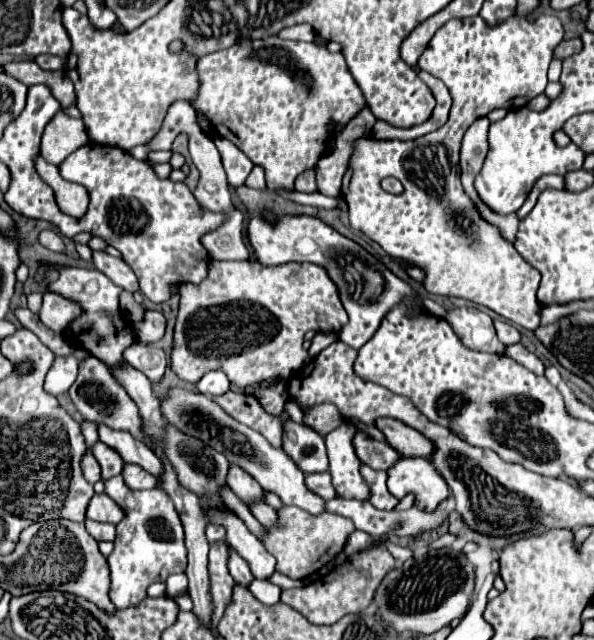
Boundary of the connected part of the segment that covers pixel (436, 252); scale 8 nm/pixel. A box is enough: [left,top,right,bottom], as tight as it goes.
[341,16,564,330]

